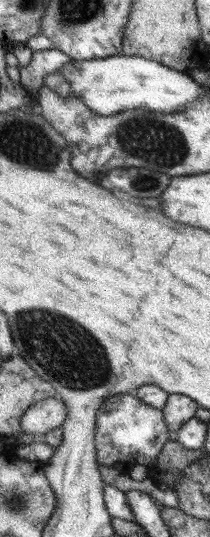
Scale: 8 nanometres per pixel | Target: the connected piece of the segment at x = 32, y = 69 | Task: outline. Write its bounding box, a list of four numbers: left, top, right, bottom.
[19,48,71,95]

